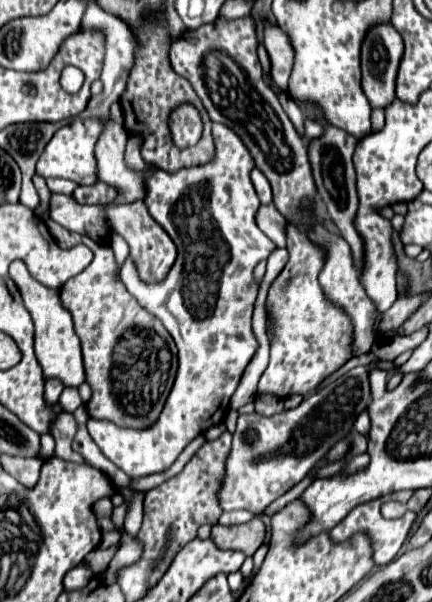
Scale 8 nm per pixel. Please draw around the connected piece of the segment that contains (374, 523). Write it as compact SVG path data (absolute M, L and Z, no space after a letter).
M402 490L402 492L394 492L394 494L386 494L382 498L378 498L376 502L366 502L362 506L356 506L342 522L338 522L338 526L334 530L330 530L330 540L332 542L346 542L350 540L352 536L356 534L368 534L370 538L370 544L372 544L372 556L374 556L374 564L376 566L384 566L388 562L394 560L394 556L398 554L398 550L402 548L404 540L408 538L414 522L416 522L416 512L406 512L402 518L398 520L384 520L382 514L380 514L380 506L386 502L386 500L396 500L396 502L408 502L412 498L414 490Z

